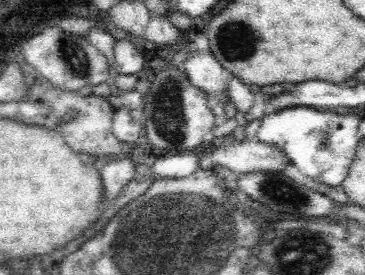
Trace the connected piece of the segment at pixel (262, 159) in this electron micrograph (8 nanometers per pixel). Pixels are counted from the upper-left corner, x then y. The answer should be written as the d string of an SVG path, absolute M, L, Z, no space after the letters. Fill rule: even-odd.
M248 139L238 144L234 140L234 144L224 144L198 162L204 170L218 164L240 176L255 172L283 173L288 165L293 165L284 152L257 139Z

